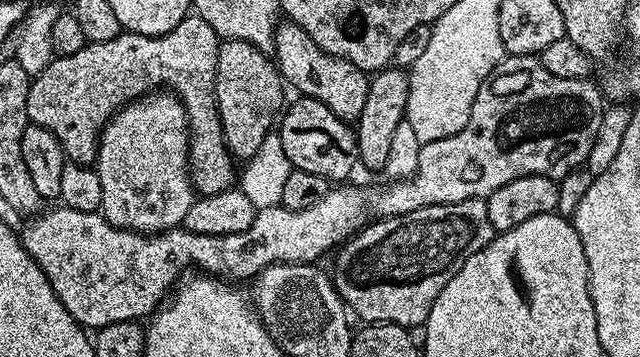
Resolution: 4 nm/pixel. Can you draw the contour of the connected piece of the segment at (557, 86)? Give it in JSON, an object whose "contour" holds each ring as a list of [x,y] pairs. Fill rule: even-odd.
{"contour":[[[532,55],[509,56],[487,77],[480,93],[476,93],[468,125],[452,137],[424,143],[420,149],[420,161],[409,179],[387,182],[387,187],[334,185],[319,203],[309,209],[293,211],[281,205],[263,207],[255,210],[252,225],[248,225],[244,233],[193,235],[182,225],[161,233],[125,231],[109,223],[99,212],[54,205],[58,207],[51,211],[43,210],[25,220],[27,223],[22,231],[20,227],[22,247],[34,258],[36,265],[40,265],[64,309],[68,309],[68,313],[72,313],[83,328],[97,329],[120,321],[138,321],[149,316],[167,298],[168,292],[179,282],[178,274],[193,263],[202,270],[199,272],[214,277],[231,275],[226,277],[249,280],[264,268],[277,263],[314,263],[325,251],[333,252],[375,217],[387,219],[393,215],[412,213],[412,209],[424,209],[428,205],[480,199],[500,189],[500,185],[508,185],[508,181],[516,181],[516,177],[525,175],[543,175],[555,181],[563,179],[585,164],[596,141],[596,129],[600,129],[604,95],[590,82],[589,78],[556,77],[556,73],[548,73],[548,69],[544,69],[541,58]]]}

